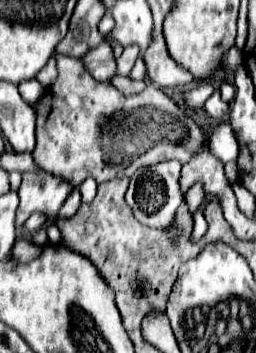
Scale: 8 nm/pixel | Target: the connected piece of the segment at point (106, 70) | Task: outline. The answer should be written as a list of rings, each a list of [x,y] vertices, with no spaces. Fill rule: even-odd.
[[[99,44],[91,48],[83,58],[81,58],[85,70],[99,82],[109,82],[111,76],[115,76],[115,58],[113,50],[109,44]]]

